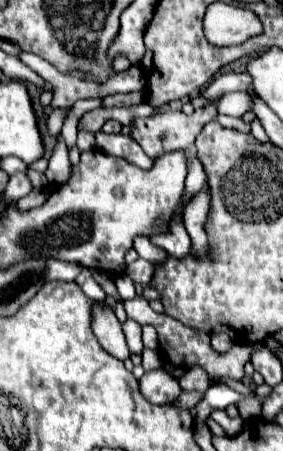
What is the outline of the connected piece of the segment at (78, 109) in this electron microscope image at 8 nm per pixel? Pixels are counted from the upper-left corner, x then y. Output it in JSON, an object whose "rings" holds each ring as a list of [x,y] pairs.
{"rings":[[[78,100],[78,102],[68,110],[68,114],[66,114],[66,118],[64,118],[64,126],[62,126],[62,138],[66,140],[68,148],[76,144],[76,132],[78,132],[78,122],[80,122],[80,118],[82,118],[86,112],[90,112],[90,110],[98,108],[98,106],[100,106],[100,100]]]}

